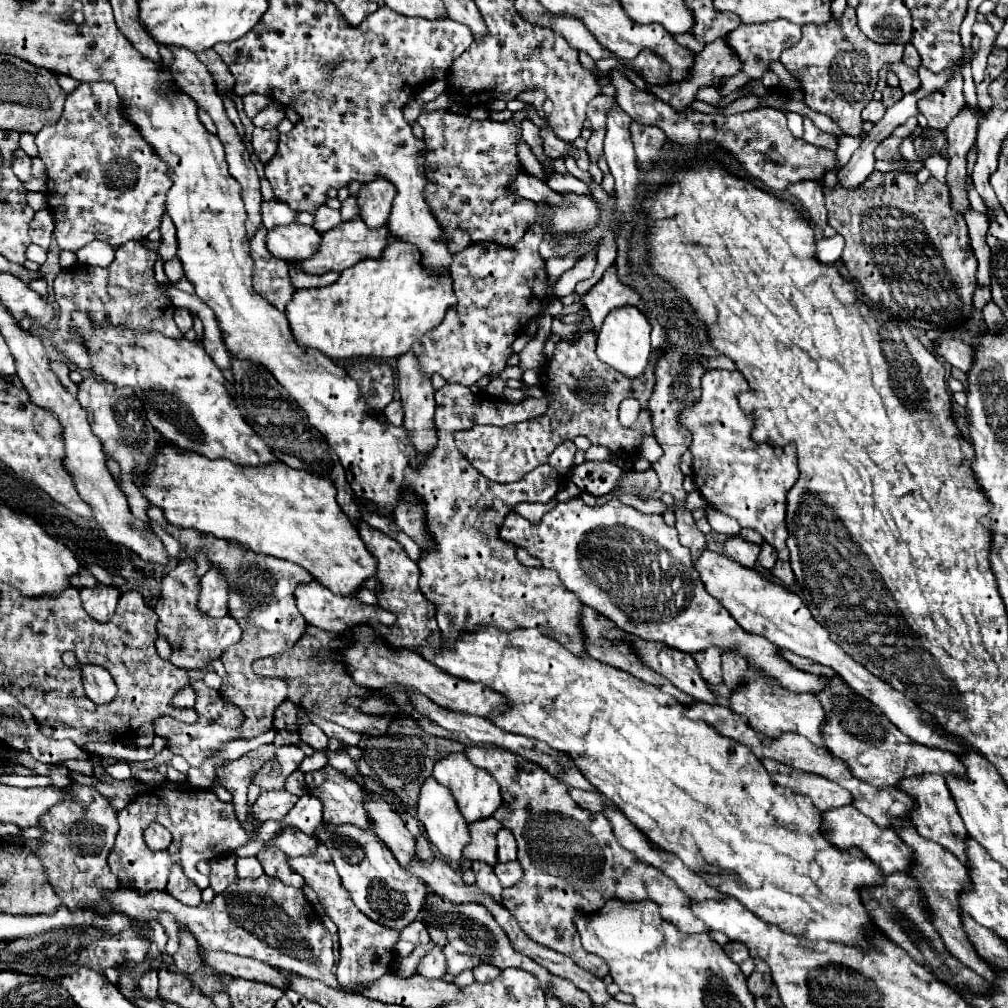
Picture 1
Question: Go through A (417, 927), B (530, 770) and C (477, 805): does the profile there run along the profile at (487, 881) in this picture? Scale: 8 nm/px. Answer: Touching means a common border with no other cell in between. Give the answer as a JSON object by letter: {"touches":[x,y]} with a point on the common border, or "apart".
{"A":"apart","B":{"touches":[501,895]},"C":"apart"}

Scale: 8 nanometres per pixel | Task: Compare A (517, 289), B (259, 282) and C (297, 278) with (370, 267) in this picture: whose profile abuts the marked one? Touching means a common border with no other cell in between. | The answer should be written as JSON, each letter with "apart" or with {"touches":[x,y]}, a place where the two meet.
{"A":{"touches":[445,312]},"B":{"touches":[288,301]},"C":{"touches":[320,286]}}

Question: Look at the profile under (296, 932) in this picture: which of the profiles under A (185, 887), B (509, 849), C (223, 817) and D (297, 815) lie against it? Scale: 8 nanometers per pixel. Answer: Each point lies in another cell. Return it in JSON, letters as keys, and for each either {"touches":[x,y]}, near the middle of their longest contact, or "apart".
{"A":{"touches":[180,901]},"B":"apart","C":{"touches":[140,891]},"D":"apart"}

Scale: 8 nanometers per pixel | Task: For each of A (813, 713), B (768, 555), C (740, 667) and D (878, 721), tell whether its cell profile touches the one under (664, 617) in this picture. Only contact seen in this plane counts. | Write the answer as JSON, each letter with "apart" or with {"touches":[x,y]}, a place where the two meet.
{"A":{"touches":[779,683]},"B":"apart","C":{"touches":[739,655]},"D":{"touches":[825,686]}}

